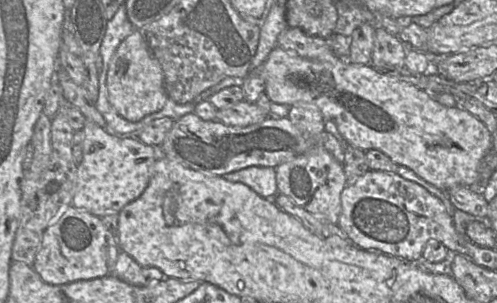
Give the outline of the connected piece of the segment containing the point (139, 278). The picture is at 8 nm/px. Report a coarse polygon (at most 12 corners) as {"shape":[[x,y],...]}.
{"shape":[[122,250],[113,274],[135,286],[167,278],[144,267]]}

